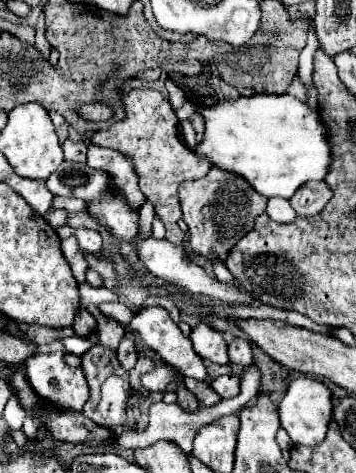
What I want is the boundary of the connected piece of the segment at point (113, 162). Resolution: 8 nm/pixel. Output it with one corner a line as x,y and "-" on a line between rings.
89,145
87,165
95,167
95,169
107,169
107,173
111,173
111,181
115,181
115,187
121,193
125,193
125,197
129,197
131,205
135,205
137,209
143,205
145,195
139,189
137,173
135,173
133,163
127,155
123,155
115,149

